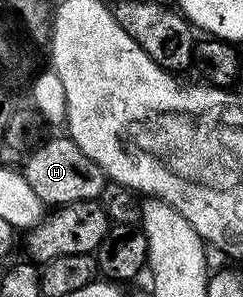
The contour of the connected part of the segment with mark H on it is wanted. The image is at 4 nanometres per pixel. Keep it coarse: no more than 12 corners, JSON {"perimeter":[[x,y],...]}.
{"perimeter":[[48,139],[23,163],[41,202],[100,200],[103,169],[73,139]]}

